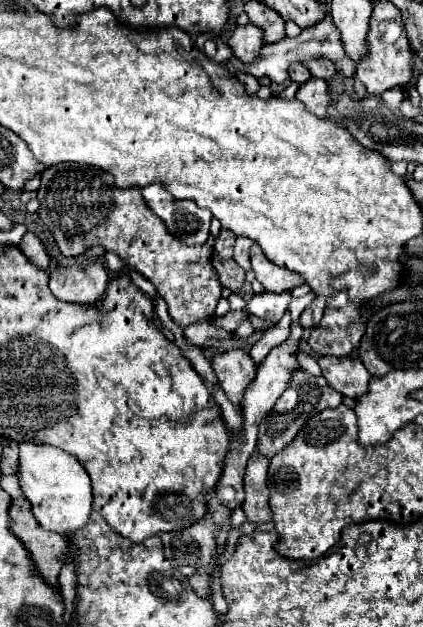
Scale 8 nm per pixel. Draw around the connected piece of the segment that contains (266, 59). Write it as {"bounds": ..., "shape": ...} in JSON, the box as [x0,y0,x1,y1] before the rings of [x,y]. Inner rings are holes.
{"bounds":[246,16,350,84],"shape":[[[328,16],[328,20],[322,20],[322,24],[316,24],[314,28],[306,28],[302,30],[300,36],[296,38],[286,38],[282,42],[274,42],[274,44],[266,44],[262,48],[262,54],[258,56],[258,62],[252,62],[252,64],[246,64],[246,72],[252,74],[254,78],[262,78],[262,76],[268,76],[272,82],[276,84],[282,84],[288,80],[288,66],[292,62],[308,62],[308,60],[314,60],[314,58],[328,58],[328,60],[344,60],[344,58],[350,58],[342,46],[342,40],[340,40],[340,32],[338,28],[334,28],[332,24],[332,18]]]}

